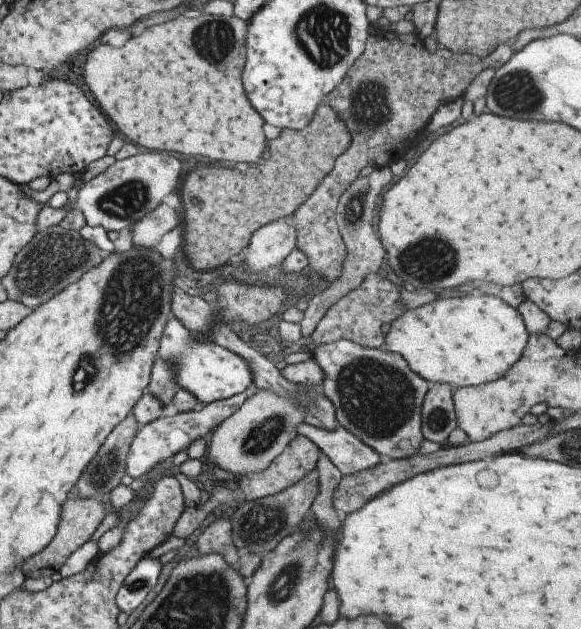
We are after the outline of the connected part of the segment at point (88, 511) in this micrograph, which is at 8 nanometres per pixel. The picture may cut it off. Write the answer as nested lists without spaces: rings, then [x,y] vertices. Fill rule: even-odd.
[[[69,496],[62,508],[61,520],[58,522],[54,539],[41,552],[34,554],[20,564],[19,568],[23,575],[32,579],[55,577],[72,553],[96,537],[96,530],[106,516],[106,510],[102,503],[94,499],[78,499]]]

